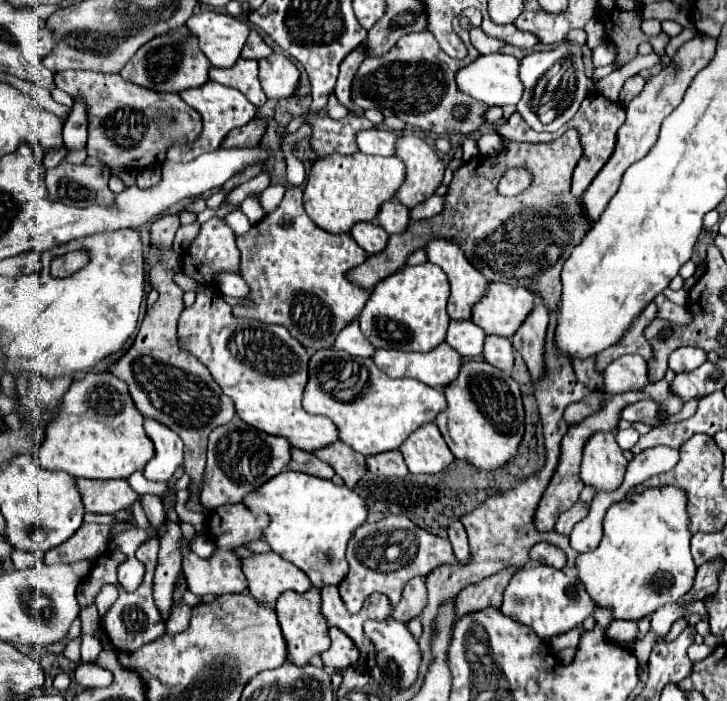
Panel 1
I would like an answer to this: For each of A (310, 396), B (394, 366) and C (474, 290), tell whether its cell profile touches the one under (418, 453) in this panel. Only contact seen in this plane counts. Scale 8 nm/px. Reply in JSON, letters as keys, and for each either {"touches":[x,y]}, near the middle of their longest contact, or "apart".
{"A":{"touches":[414,431]},"B":"apart","C":"apart"}

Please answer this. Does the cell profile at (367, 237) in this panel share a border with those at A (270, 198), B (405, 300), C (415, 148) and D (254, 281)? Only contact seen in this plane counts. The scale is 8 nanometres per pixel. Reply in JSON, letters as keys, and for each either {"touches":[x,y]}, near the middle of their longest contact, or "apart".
{"A":"apart","B":"apart","C":"apart","D":{"touches":[358,244]}}

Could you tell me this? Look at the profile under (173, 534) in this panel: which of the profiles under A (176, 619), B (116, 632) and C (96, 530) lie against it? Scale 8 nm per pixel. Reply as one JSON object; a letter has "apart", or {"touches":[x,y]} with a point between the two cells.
{"A":{"touches":[169,613]},"B":{"touches":[152,585]},"C":"apart"}

